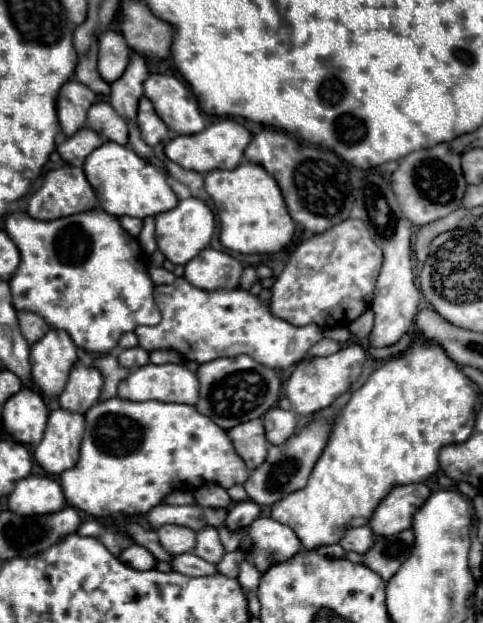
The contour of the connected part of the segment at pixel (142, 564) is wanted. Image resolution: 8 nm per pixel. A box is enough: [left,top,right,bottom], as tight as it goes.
[120,543,158,571]

